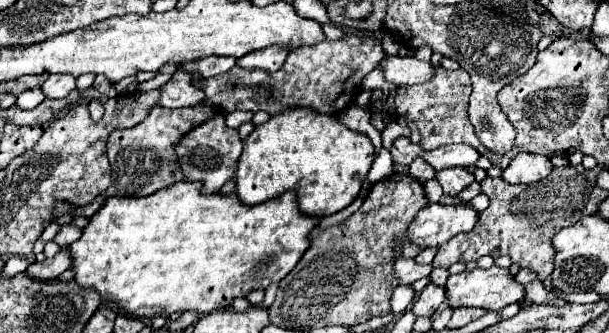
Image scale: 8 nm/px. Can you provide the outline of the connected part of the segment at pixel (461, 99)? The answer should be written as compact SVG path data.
M442 65L434 69L434 77L418 85L402 85L396 91L394 105L396 115L406 117L406 121L416 121L422 135L422 149L432 151L448 143L468 143L476 147L476 135L468 119L468 97L472 93L470 75L464 69L448 71Z

